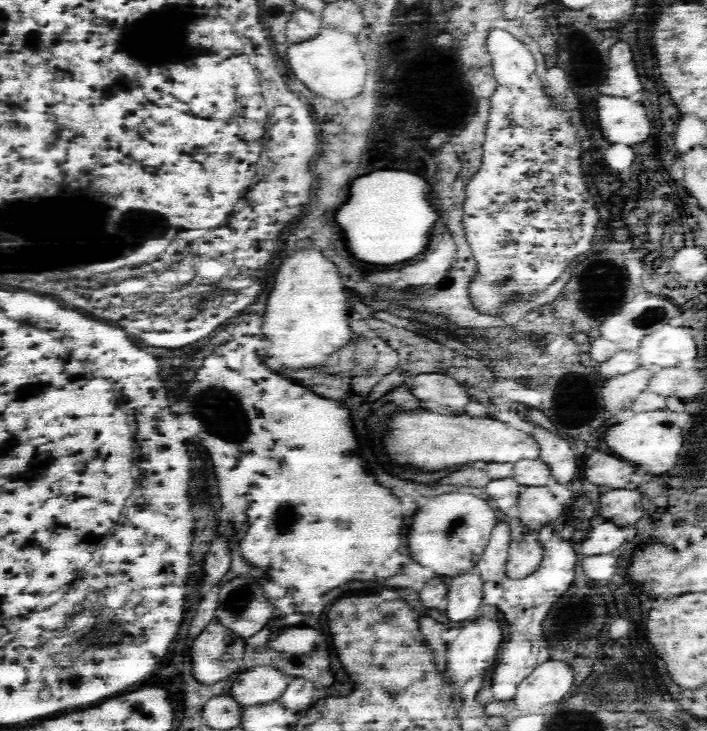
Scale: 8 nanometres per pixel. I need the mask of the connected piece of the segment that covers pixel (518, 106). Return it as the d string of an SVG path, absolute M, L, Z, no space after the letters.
M492 30L488 36L488 52L492 56L492 64L494 64L494 78L498 82L496 92L490 98L492 110L490 110L490 122L486 126L486 142L484 142L484 158L482 158L482 166L480 170L474 174L474 178L468 182L466 188L466 202L464 202L464 230L466 230L466 240L472 248L472 254L478 262L478 274L476 278L470 282L470 298L472 304L476 306L476 310L480 314L498 314L508 300L520 296L520 298L530 298L540 290L546 290L550 284L556 282L556 278L568 268L568 264L582 252L590 250L592 240L594 240L594 232L596 232L596 224L598 224L598 210L594 204L594 198L590 196L588 188L586 188L586 180L582 176L582 168L580 168L580 156L582 156L582 148L580 148L580 136L576 126L570 124L568 112L564 108L564 104L556 104L542 88L542 82L536 74L536 62L532 58L532 54L528 52L526 44L516 40L508 30Z

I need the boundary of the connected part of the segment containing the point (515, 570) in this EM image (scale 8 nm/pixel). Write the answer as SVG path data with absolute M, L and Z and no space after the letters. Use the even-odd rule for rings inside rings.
M536 532L522 534L520 540L514 540L510 544L510 556L506 574L510 578L526 578L534 568L540 566L542 560L542 546Z

